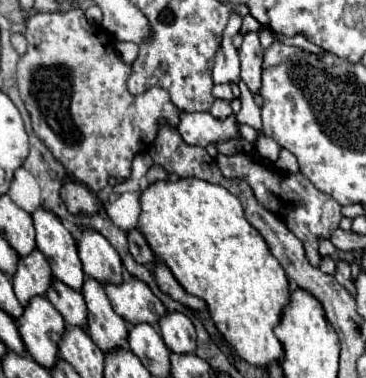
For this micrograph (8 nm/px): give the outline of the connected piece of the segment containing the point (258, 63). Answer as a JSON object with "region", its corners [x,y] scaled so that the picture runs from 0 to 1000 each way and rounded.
{"region":[[[678,85],[667,95],[667,111],[661,111],[650,143],[656,143],[656,164],[661,164],[656,206],[672,217],[672,228],[683,233],[689,249],[705,249],[716,233],[716,143],[721,143],[721,132],[705,111],[699,85]]]}

